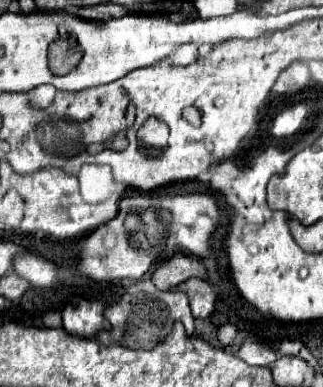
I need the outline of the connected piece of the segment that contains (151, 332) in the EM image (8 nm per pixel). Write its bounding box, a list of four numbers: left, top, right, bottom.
[98,277,194,351]

